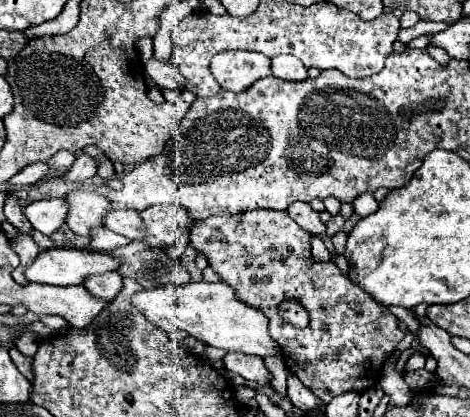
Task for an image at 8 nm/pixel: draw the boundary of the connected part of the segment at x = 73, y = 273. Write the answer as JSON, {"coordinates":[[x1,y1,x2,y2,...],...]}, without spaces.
{"coordinates":[[53,248,43,250,27,268,25,278,37,284,51,286,73,286,83,284,91,274,103,274,117,270,119,262,107,254,75,250,75,248]]}

